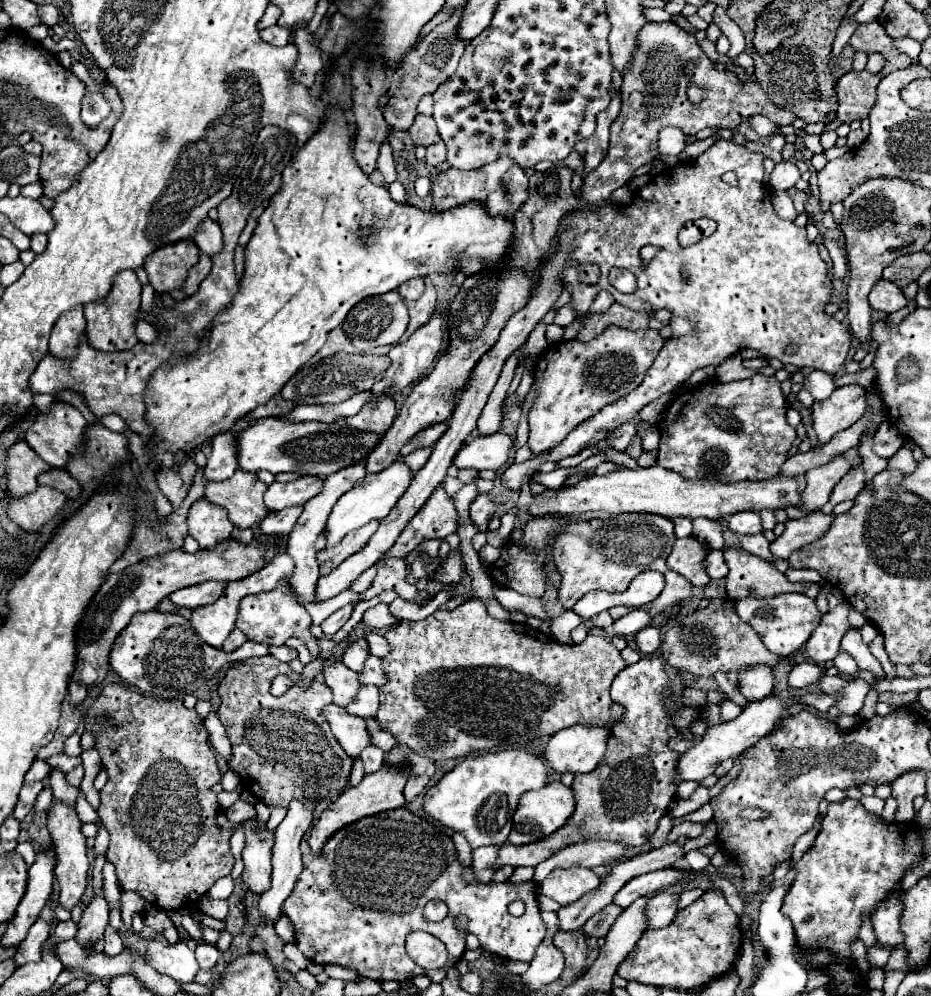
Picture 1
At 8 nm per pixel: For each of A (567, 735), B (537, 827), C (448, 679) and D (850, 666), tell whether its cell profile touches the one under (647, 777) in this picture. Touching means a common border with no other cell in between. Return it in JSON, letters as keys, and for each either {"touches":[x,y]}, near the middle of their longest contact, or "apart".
{"A":{"touches":[602,757]},"B":{"touches":[555,830]},"C":{"touches":[612,681]},"D":"apart"}

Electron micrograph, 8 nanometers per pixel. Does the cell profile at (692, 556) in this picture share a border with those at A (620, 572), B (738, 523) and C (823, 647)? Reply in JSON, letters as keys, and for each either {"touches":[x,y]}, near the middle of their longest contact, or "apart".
{"A":{"touches":[676,571]},"B":"apart","C":"apart"}

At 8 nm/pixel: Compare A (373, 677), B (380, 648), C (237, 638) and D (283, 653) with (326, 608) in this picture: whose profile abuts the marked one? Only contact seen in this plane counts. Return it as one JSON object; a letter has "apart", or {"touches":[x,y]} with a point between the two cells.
{"A":"apart","B":"apart","C":"apart","D":"apart"}

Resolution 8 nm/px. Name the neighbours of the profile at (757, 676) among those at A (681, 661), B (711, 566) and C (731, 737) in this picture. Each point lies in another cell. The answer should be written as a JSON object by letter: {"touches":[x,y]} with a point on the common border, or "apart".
{"A":{"touches":[756,665]},"B":"apart","C":{"touches":[760,699]}}

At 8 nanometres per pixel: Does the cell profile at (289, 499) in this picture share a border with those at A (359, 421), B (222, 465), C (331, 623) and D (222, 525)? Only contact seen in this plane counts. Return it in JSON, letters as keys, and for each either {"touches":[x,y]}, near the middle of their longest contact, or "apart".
{"A":"apart","B":"apart","C":"apart","D":"apart"}

